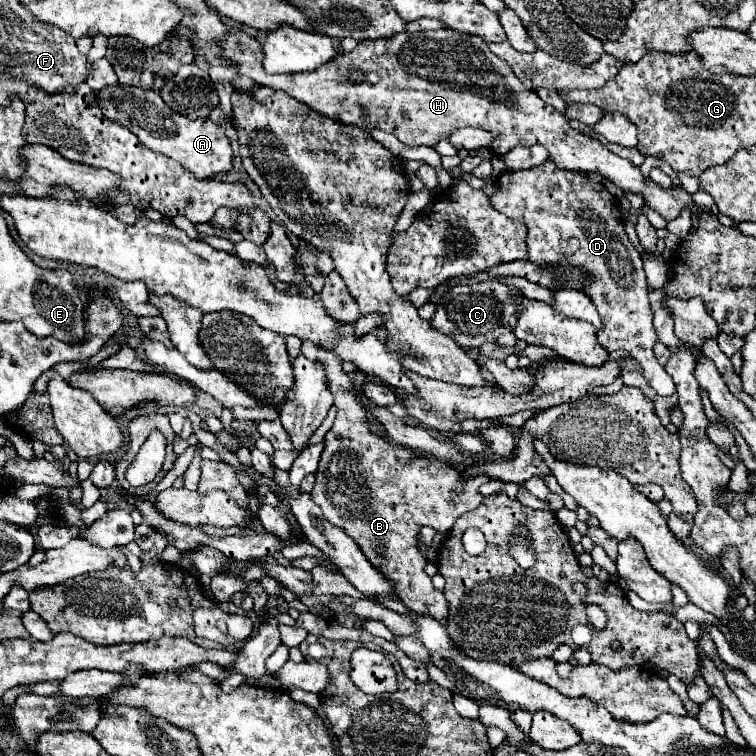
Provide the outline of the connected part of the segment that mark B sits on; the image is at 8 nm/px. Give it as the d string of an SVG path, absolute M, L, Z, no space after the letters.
M303 343L303 355L311 359L319 359L325 365L325 381L329 391L335 397L335 409L337 417L331 427L331 431L325 435L325 449L319 459L319 467L315 471L315 487L311 491L313 501L323 509L323 515L327 521L333 525L341 527L355 539L355 543L361 547L365 553L367 561L385 577L393 583L395 593L401 597L401 601L413 609L415 613L429 615L437 619L443 627L447 625L447 615L449 615L449 603L443 595L443 591L437 591L431 583L431 577L425 573L427 559L419 553L417 549L417 531L423 525L429 525L433 529L441 529L443 533L449 533L455 519L461 517L467 511L473 511L477 505L481 505L483 495L479 495L479 485L481 479L467 479L461 481L461 469L453 467L447 461L441 461L437 457L423 457L415 455L409 447L401 447L393 441L383 441L377 439L375 435L369 435L369 429L365 427L367 423L367 409L355 395L355 387L351 379L343 373L341 369L341 357L335 355L333 351L317 349L313 343Z

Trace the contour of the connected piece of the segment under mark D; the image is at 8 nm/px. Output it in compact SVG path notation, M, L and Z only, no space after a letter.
M547 159L531 169L505 171L505 175L497 179L495 189L497 193L491 197L493 207L499 213L523 217L527 221L529 261L543 265L567 259L589 273L591 283L585 287L585 293L593 299L605 321L605 329L597 331L597 337L607 351L629 351L643 365L643 375L657 395L675 395L673 379L669 379L667 371L653 355L657 333L653 331L653 311L645 291L647 279L643 261L623 229L617 199L607 187L589 179L585 173L561 171L551 159Z

